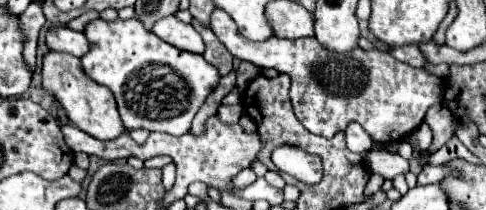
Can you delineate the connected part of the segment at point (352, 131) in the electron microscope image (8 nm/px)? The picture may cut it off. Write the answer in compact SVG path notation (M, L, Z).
M350 122L350 126L346 128L346 142L348 142L348 148L356 154L370 150L374 144L372 138L362 130L362 126L358 126L358 122Z

